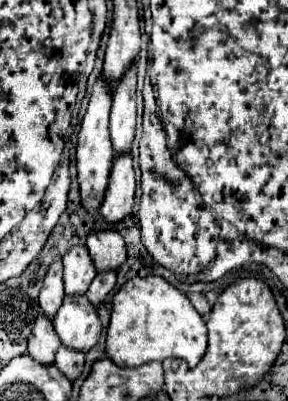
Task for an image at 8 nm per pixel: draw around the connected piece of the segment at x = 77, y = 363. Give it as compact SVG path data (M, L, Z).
M60 346L56 352L56 360L54 364L58 366L58 370L68 378L68 380L76 380L82 370L84 370L84 354L76 352L72 348Z

